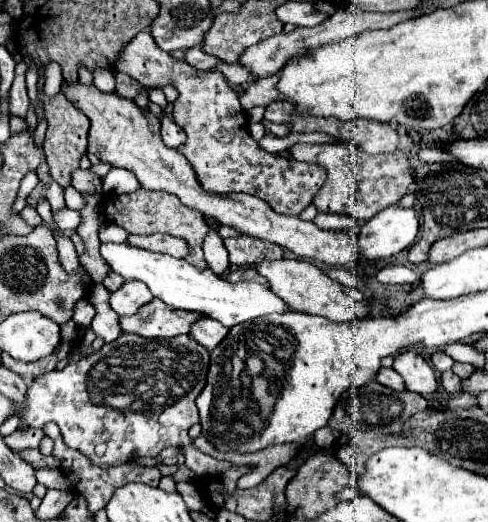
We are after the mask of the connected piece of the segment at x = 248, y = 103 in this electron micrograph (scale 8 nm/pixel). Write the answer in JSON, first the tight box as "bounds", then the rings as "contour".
{"bounds":[240,74,280,110],"contour":[[[280,74],[268,76],[264,80],[252,82],[242,94],[240,94],[240,104],[244,110],[250,110],[254,106],[268,106],[270,102],[280,98],[280,92],[276,92],[276,80],[280,80]]]}

